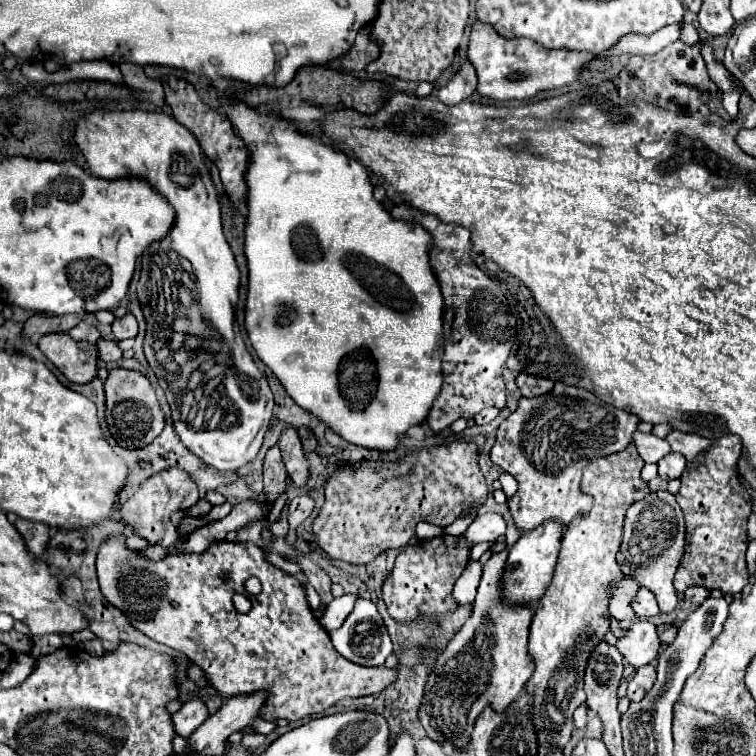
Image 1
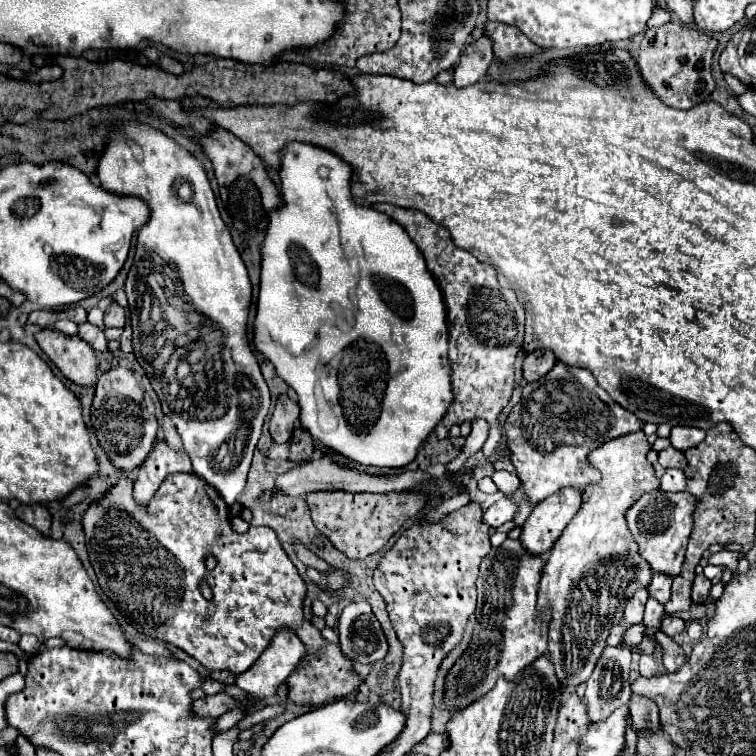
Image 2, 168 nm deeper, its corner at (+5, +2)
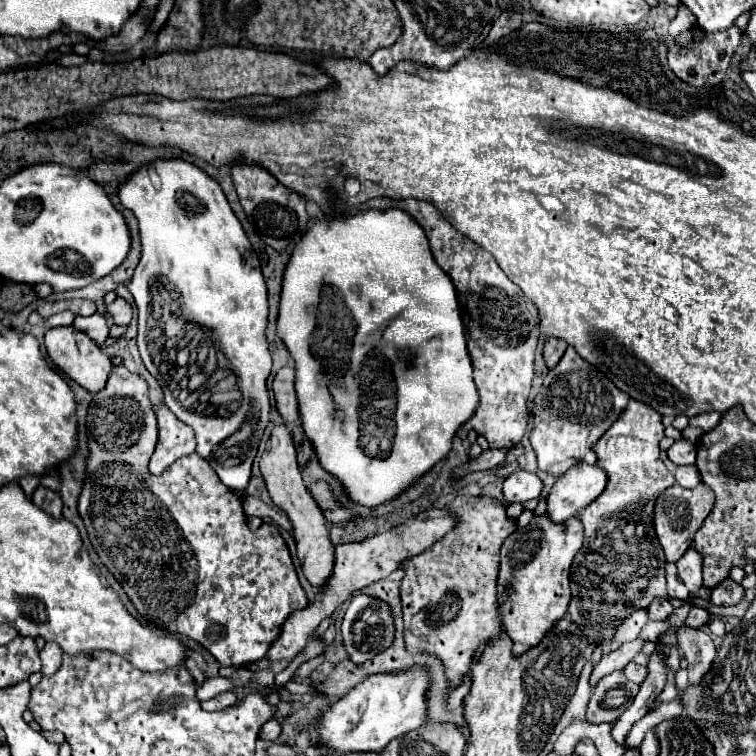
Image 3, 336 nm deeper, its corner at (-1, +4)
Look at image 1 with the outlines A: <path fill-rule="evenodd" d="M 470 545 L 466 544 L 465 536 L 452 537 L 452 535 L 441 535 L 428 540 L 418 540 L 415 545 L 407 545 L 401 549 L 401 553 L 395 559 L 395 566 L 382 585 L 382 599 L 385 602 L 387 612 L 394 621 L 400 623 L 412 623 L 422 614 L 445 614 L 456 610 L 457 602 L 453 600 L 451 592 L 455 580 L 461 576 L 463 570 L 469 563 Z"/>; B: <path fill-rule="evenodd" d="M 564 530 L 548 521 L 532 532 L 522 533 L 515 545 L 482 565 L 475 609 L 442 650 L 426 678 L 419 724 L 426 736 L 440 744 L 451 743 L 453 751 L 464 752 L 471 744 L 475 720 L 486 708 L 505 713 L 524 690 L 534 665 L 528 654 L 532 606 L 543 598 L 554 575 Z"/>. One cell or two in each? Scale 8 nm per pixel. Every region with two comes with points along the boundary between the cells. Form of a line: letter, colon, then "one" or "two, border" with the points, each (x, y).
A: one
B: two, border (508, 552), (501, 569), (500, 598), (510, 607), (516, 605), (531, 606)

